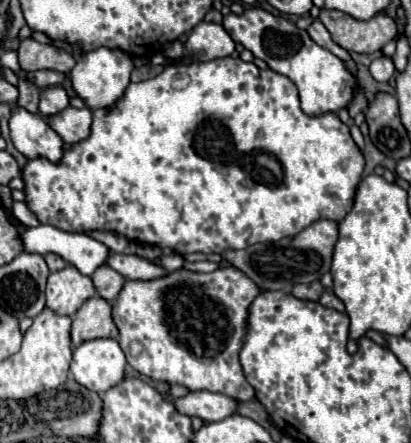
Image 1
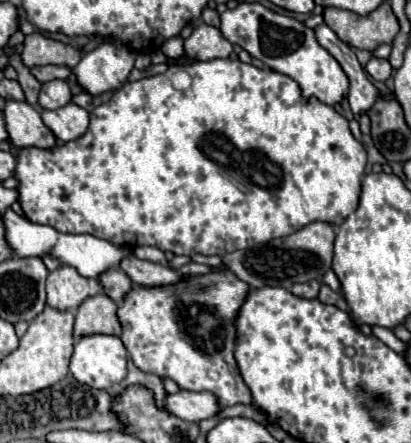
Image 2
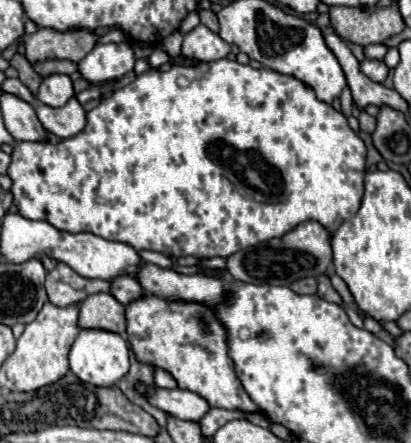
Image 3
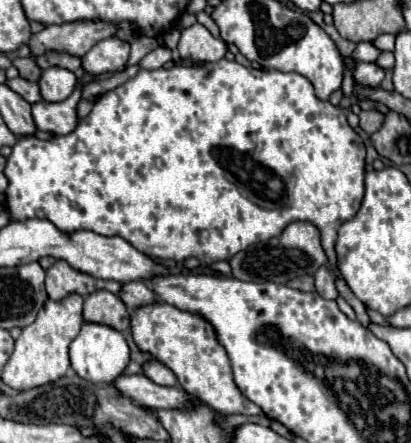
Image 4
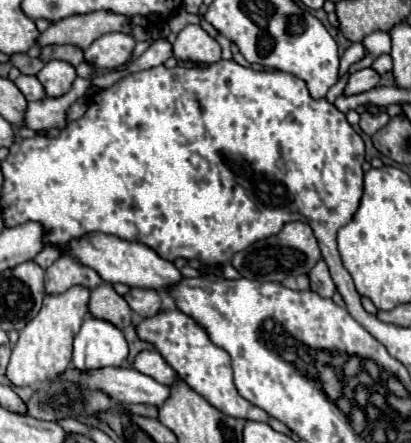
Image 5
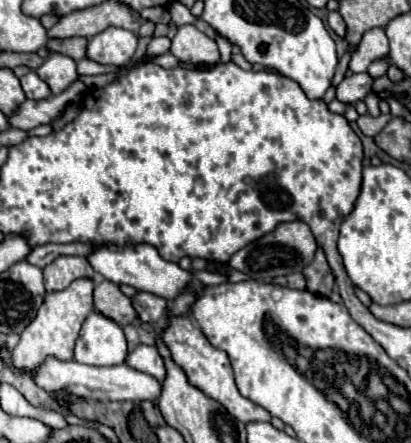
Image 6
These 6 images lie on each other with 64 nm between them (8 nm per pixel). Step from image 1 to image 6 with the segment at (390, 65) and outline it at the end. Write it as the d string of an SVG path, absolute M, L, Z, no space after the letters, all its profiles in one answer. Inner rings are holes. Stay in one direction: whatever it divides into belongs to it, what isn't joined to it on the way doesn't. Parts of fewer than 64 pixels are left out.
M362 72L362 74L352 74L348 78L344 78L338 88L336 88L336 98L346 102L346 104L352 104L352 102L358 102L358 100L364 100L368 92L372 92L372 82L374 78L368 74L368 72Z

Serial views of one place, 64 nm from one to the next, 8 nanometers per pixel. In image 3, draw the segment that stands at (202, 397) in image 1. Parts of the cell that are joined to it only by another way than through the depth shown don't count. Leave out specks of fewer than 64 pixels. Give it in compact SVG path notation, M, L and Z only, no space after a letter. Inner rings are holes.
M156 388L156 392L150 396L150 402L162 408L170 416L176 416L180 420L192 420L192 422L200 422L210 410L208 400L204 400L200 394L182 388L176 390Z

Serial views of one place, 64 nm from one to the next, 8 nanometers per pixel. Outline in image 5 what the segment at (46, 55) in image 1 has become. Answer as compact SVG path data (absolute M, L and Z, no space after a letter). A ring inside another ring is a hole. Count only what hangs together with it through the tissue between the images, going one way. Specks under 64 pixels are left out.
M92 12L82 16L70 16L58 22L52 22L46 32L36 40L38 46L50 44L70 44L74 48L86 50L94 40L108 32L130 32L130 20L120 14L110 12Z

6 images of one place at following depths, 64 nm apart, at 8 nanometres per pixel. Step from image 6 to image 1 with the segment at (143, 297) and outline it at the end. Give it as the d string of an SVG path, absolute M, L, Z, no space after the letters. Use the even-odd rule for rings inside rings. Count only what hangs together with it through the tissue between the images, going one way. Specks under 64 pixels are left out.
M104 264L104 268L98 268L90 278L94 282L98 296L108 302L114 302L114 298L118 296L118 292L122 290L122 284L124 284L124 276L106 264Z

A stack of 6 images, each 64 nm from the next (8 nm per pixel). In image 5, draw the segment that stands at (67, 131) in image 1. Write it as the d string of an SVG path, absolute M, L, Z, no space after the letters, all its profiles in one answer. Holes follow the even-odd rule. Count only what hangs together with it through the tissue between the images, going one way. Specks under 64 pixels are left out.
M76 78L74 86L68 94L60 96L60 98L44 98L38 102L28 102L28 110L26 110L26 128L32 130L50 130L50 128L58 128L62 130L68 124L68 108L86 94L86 90L90 88L90 78Z

